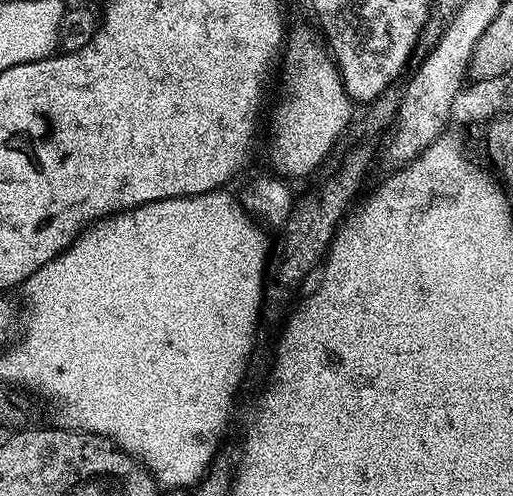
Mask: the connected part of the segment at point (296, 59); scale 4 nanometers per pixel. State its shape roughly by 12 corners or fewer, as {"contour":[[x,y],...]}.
{"contour":[[291,29],[268,156],[310,175],[352,120],[325,41]]}

